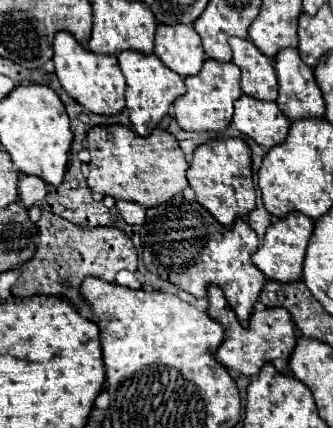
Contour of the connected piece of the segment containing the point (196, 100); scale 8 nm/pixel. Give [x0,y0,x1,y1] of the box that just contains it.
[174,59,242,131]

